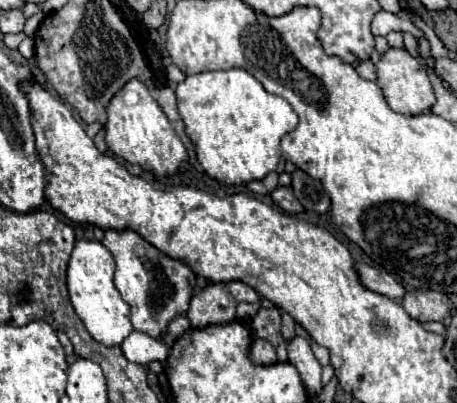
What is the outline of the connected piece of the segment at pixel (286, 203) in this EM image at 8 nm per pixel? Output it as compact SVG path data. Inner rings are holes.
M278 186L270 196L272 196L272 200L274 200L284 212L288 212L288 214L290 214L290 210L304 210L302 204L294 198L294 194L292 194L290 188L282 188L282 186Z

